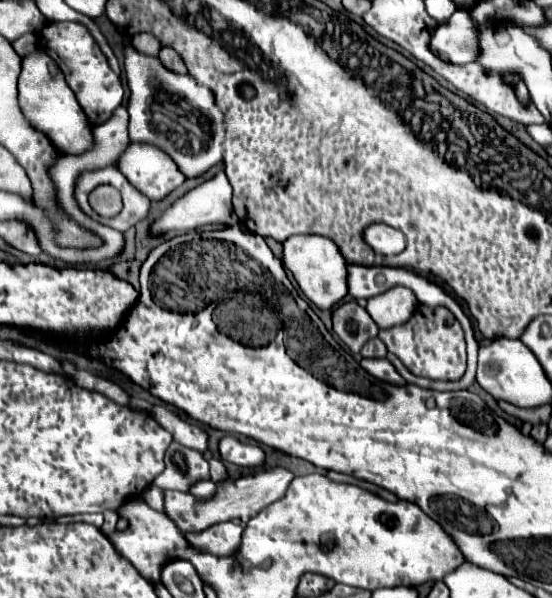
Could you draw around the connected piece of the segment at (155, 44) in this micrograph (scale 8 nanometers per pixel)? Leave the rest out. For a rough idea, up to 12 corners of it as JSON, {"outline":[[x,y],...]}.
{"outline":[[149,33],[135,35],[133,47],[145,55],[159,55],[159,41]]}

